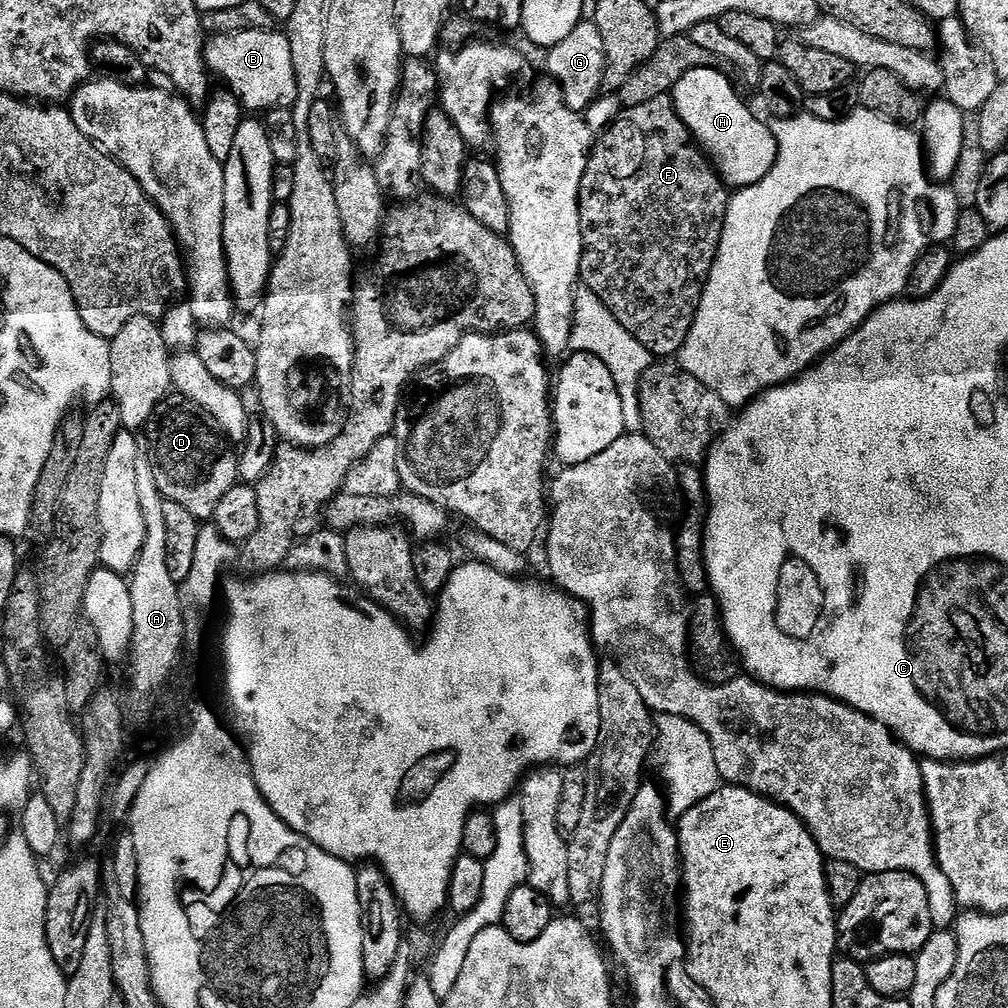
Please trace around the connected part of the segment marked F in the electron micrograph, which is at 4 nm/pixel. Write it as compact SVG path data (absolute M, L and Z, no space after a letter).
M671 95L653 98L650 102L633 108L624 108L611 127L595 141L594 151L591 158L588 159L586 174L582 178L580 187L580 225L584 239L580 280L583 287L598 294L598 298L614 314L614 318L618 318L618 322L622 322L622 326L626 326L626 330L630 330L630 334L634 334L634 338L638 338L638 342L642 342L642 346L646 346L646 350L652 353L653 357L675 357L694 326L696 311L704 293L704 284L708 280L708 275L718 254L729 199L728 185L721 180L712 161L694 143L692 131L684 125L682 118L676 113L676 101L672 99Z

